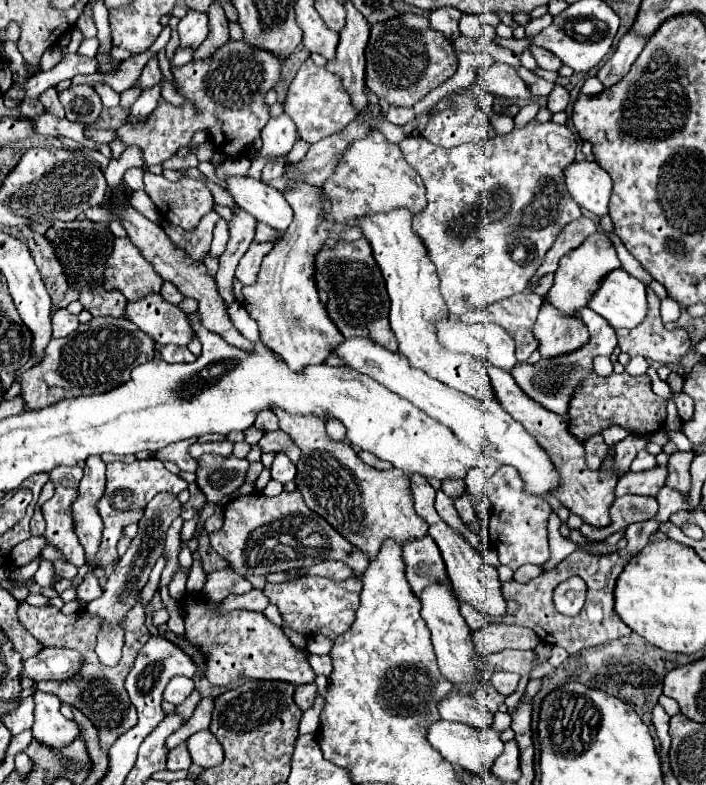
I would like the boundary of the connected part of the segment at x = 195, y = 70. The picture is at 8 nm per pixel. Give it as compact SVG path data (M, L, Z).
M243 38L241 40L227 40L211 56L207 56L203 60L193 60L193 62L179 66L179 68L171 68L173 82L177 84L177 92L183 96L183 106L173 106L169 102L163 102L147 116L147 120L143 124L137 122L137 124L129 124L129 126L119 126L117 130L85 130L85 134L97 142L103 142L103 144L109 144L115 138L121 138L127 146L135 144L135 146L143 148L145 166L161 164L163 160L171 158L181 146L187 146L191 142L191 138L197 130L207 132L209 142L227 158L243 156L249 152L253 142L259 140L261 128L269 120L269 106L265 104L265 94L269 90L273 90L277 86L277 82L281 80L281 66L283 66L281 58L269 50L255 48L255 46L247 44Z

